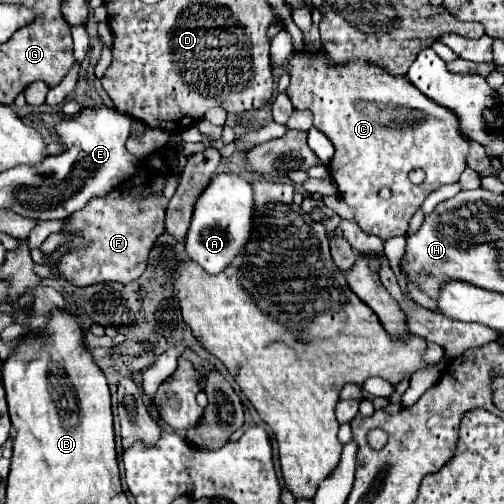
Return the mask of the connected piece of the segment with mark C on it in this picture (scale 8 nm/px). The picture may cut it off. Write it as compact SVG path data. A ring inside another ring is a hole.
M306 44L302 50L294 50L294 60L288 60L286 72L290 74L286 94L292 100L292 106L296 110L310 110L314 114L314 128L326 134L336 148L330 174L338 186L340 198L354 208L354 218L364 232L378 238L382 236L382 240L404 236L412 214L426 200L426 196L442 184L458 182L466 168L468 138L460 132L458 118L412 88L412 82L406 76L392 76L380 70L380 66L374 66L368 58L332 62L328 56L312 54ZM414 168L422 168L426 172L426 180L420 186L408 180L408 172ZM380 188L390 188L392 194L388 200L378 196Z

